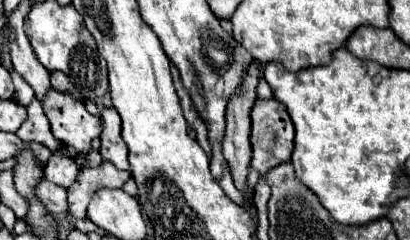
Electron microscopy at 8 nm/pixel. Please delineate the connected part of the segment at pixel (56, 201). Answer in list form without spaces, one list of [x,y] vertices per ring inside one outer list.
[[[40,180],[40,184],[36,186],[36,194],[48,212],[52,214],[66,212],[66,190],[62,186],[56,186],[48,180]]]

